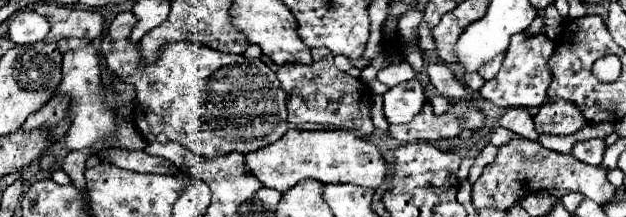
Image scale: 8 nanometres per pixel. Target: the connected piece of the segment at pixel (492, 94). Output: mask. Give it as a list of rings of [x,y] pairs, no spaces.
[[[518,33],[510,37],[510,47],[502,61],[502,67],[498,75],[486,81],[484,87],[478,91],[480,97],[492,101],[498,107],[538,107],[542,105],[546,101],[548,85],[552,81],[552,73],[548,69],[548,59],[552,51],[554,51],[554,41],[550,41],[544,33],[538,33],[534,37]]]

